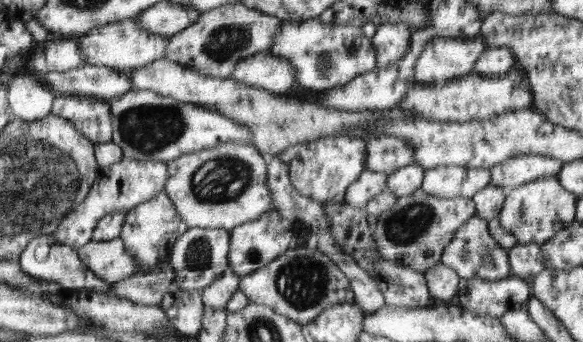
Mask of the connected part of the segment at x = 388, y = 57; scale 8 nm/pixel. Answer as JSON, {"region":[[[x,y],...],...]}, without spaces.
{"region":[[[381,23],[371,37],[377,57],[377,71],[397,63],[409,49],[412,30],[407,23]]]}

